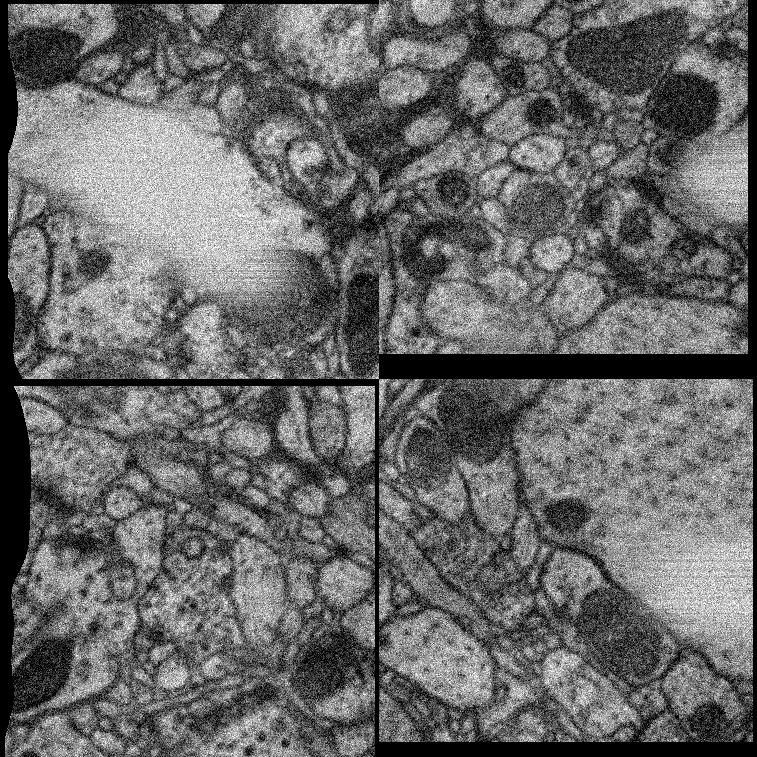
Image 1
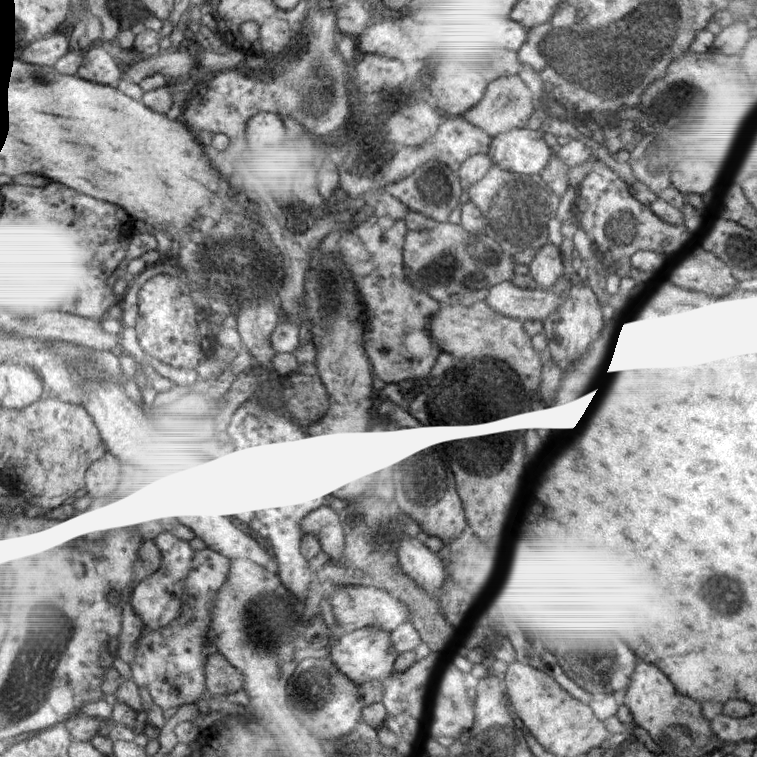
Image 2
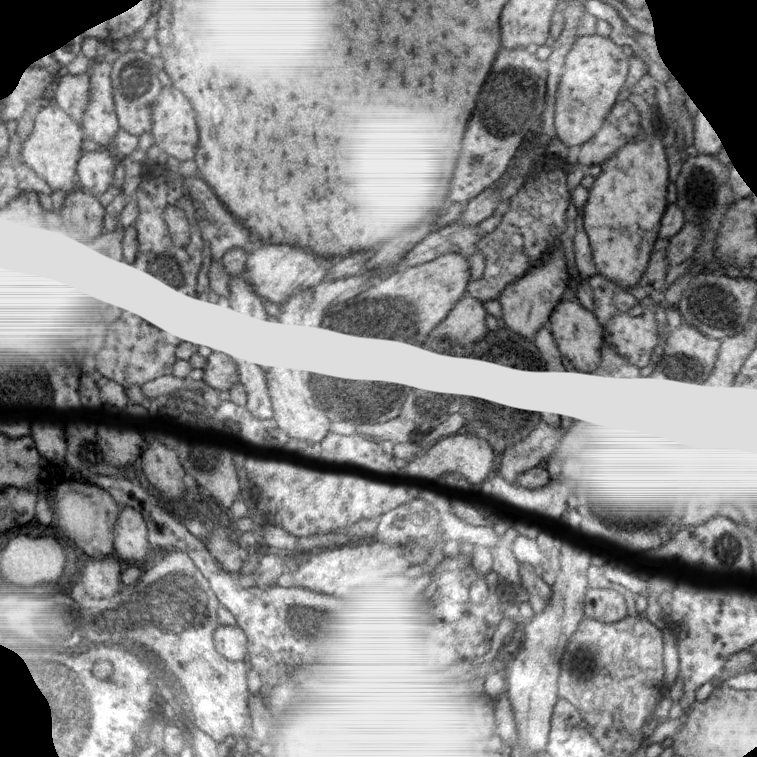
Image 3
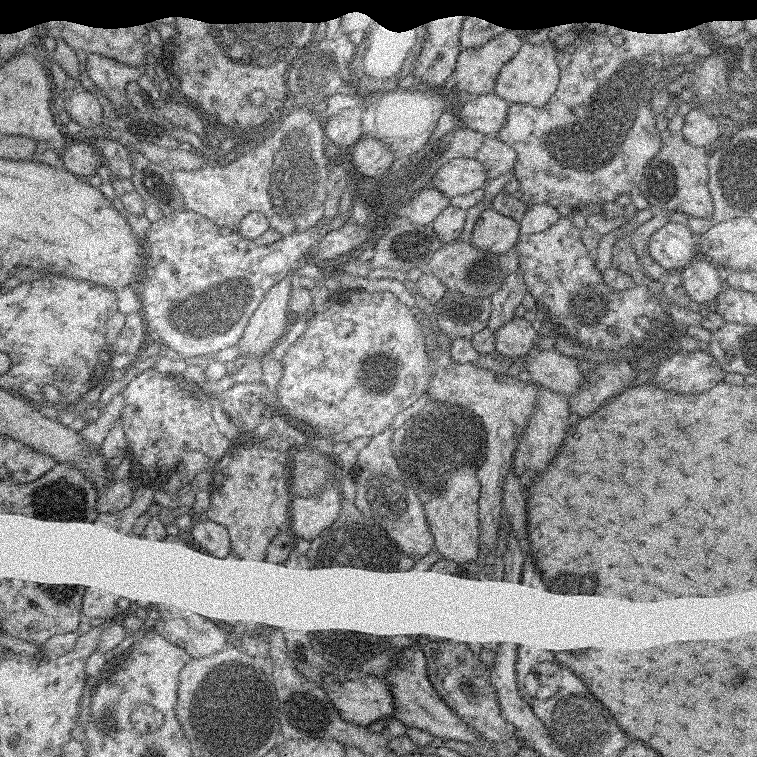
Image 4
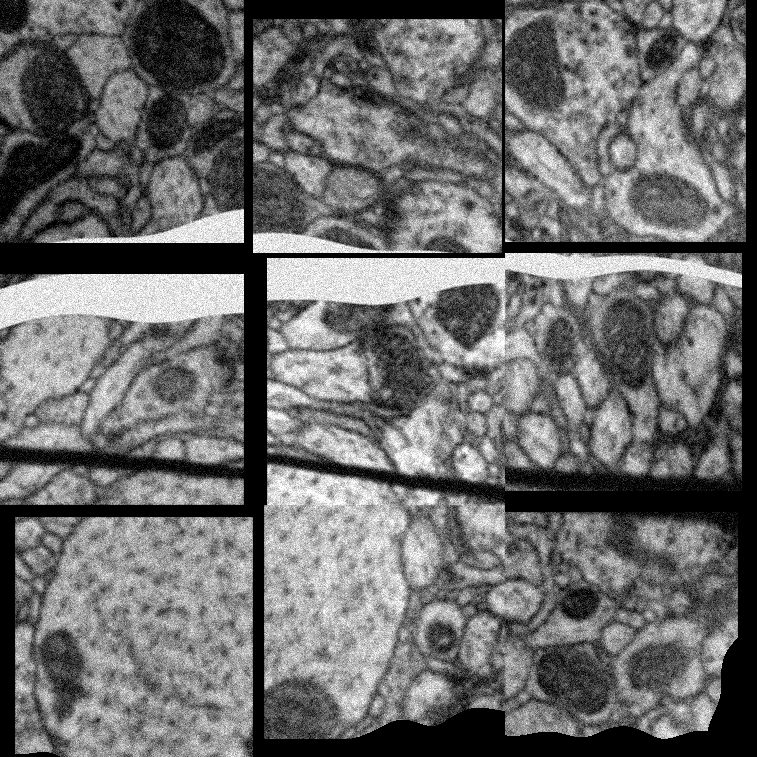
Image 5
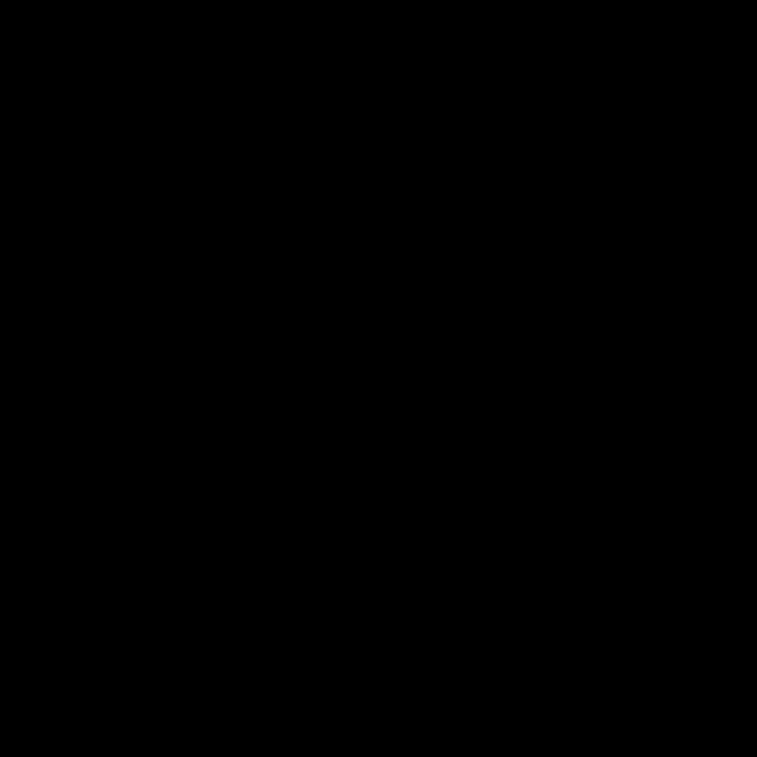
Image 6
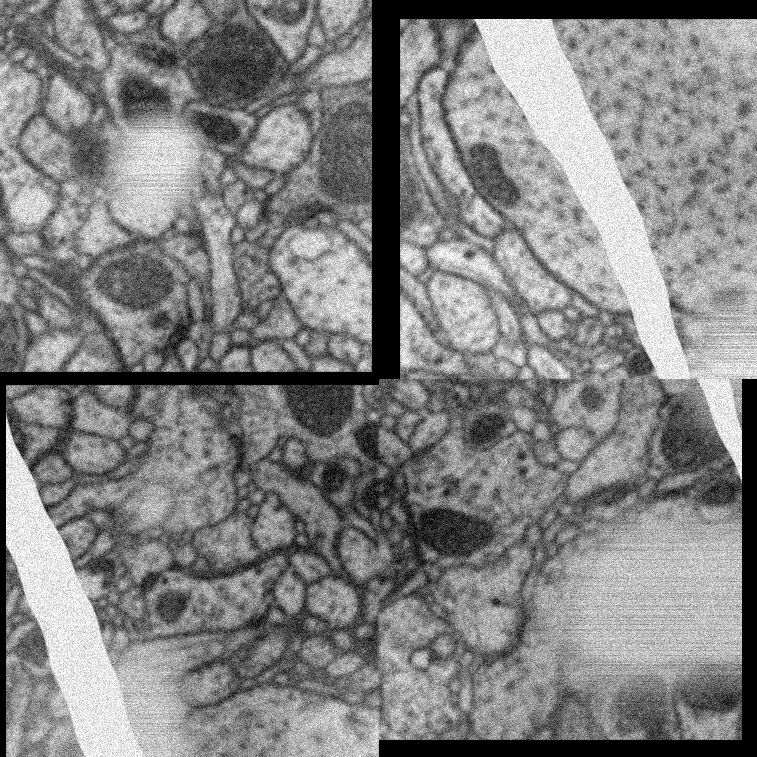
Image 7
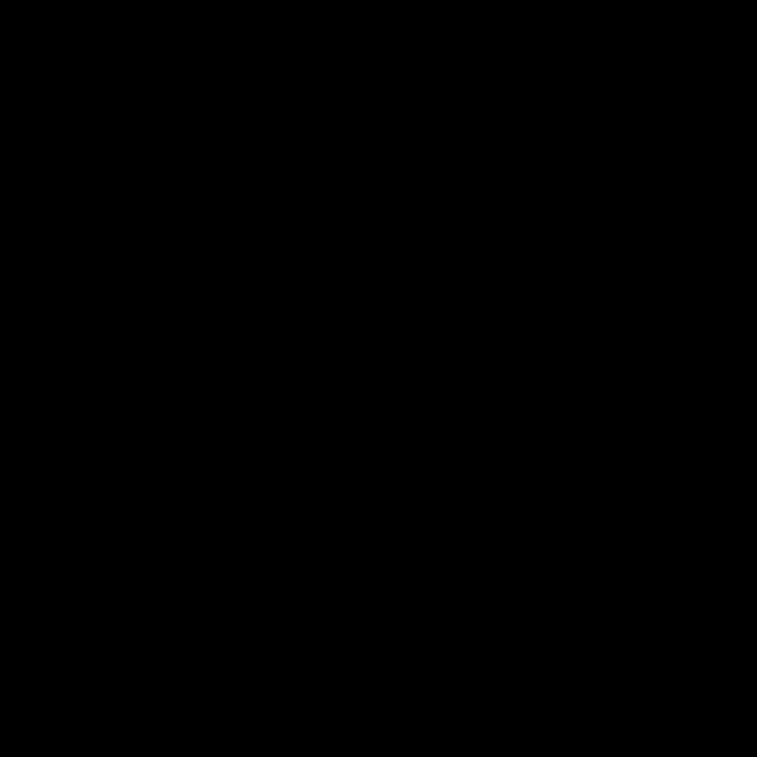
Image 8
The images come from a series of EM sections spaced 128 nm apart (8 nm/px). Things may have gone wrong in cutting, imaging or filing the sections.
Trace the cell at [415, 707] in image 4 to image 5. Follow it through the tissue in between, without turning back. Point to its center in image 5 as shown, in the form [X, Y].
[109, 389]

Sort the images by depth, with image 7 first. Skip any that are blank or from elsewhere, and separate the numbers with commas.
7, 5, 4, 3, 2, 1

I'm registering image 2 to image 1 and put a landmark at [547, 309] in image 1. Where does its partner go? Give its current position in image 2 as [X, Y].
[544, 322]

